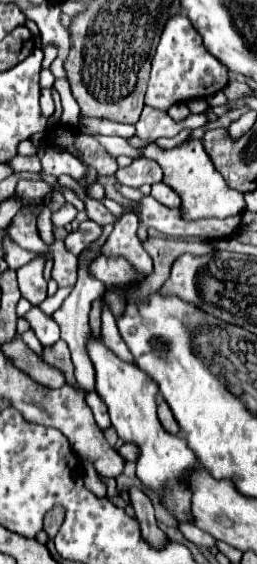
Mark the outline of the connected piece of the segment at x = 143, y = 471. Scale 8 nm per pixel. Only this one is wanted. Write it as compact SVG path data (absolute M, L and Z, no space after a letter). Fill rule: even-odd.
M93 333L89 335L89 341L87 341L87 355L95 367L95 391L105 401L113 427L117 429L121 439L125 439L127 443L139 445L137 477L143 481L143 485L147 489L153 489L163 497L165 505L177 517L179 523L181 521L191 523L189 489L187 489L183 477L187 475L187 471L197 467L197 457L187 447L183 437L171 435L161 427L161 423L157 419L157 405L155 405L155 395L159 391L157 383L145 371L141 371L135 363L127 363L127 361L119 359Z

